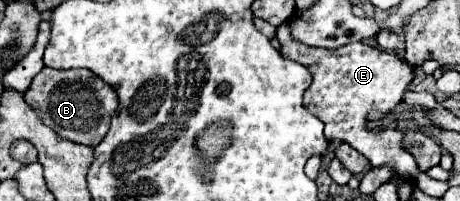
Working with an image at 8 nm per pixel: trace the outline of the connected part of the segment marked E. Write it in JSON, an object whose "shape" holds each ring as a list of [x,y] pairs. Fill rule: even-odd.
{"shape":[[[286,23],[278,27],[276,35],[280,41],[280,55],[284,55],[284,59],[302,63],[312,73],[312,83],[304,93],[304,105],[326,125],[326,139],[350,143],[356,151],[364,153],[374,167],[392,163],[402,179],[416,179],[418,167],[413,155],[401,146],[403,135],[399,130],[387,130],[384,133],[366,131],[366,115],[370,111],[390,111],[396,107],[396,103],[400,103],[402,93],[412,79],[412,67],[408,67],[396,55],[390,55],[378,47],[370,47],[368,43],[350,43],[336,51],[304,47],[304,43],[290,39]]]}

